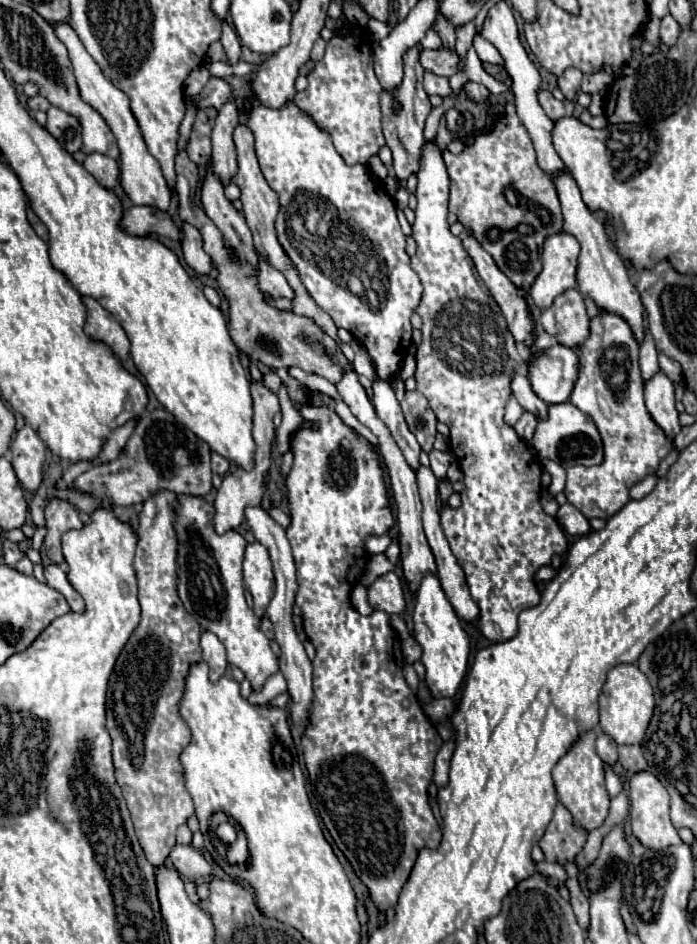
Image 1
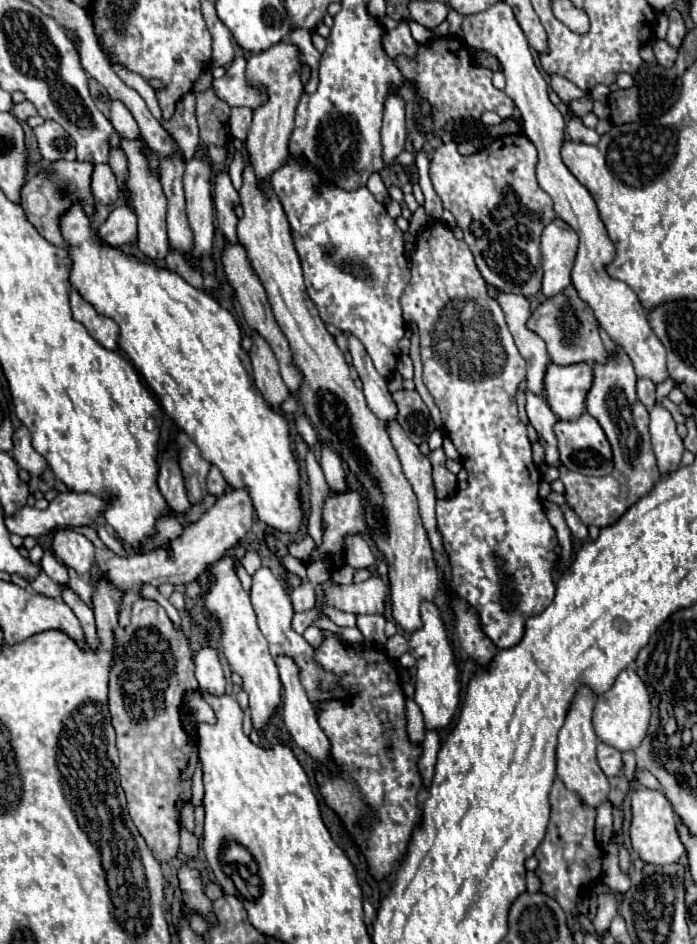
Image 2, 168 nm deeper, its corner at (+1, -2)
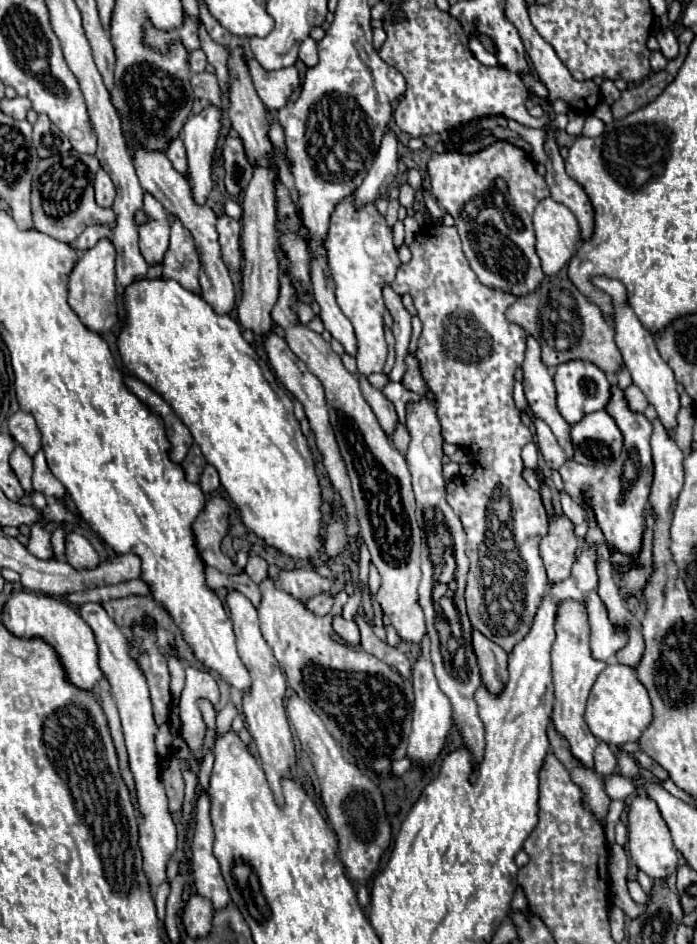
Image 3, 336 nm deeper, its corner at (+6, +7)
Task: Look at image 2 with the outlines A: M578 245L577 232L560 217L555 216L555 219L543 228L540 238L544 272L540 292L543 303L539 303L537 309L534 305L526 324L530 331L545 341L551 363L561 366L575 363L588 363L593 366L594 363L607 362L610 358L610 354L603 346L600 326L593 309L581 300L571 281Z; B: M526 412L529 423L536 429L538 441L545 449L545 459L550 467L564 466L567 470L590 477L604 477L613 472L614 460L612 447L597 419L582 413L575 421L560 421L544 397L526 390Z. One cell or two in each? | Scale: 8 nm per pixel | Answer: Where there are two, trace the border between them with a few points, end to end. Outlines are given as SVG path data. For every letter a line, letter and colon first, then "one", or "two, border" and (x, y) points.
A: two, border (571, 284), (556, 294), (543, 298)
B: two, border (557, 419), (553, 426), (553, 431), (557, 441), (557, 452), (562, 465)

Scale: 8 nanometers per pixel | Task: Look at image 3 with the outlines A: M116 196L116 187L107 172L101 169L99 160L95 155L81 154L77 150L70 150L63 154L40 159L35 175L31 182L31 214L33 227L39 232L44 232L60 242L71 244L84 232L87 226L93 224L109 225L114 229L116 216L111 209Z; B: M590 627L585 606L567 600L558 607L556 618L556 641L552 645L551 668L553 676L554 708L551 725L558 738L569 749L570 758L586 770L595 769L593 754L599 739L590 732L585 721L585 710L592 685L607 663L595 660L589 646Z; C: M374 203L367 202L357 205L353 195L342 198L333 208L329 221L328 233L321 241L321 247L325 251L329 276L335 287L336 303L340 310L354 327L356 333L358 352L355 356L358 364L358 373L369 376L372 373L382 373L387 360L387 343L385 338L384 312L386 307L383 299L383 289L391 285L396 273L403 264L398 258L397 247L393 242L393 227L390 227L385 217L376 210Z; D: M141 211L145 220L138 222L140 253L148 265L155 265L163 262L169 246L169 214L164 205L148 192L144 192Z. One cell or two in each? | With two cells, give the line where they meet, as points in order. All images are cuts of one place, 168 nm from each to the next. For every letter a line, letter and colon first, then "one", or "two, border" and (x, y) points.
A: two, border (100, 169), (94, 173), (92, 180), (94, 200), (102, 207), (110, 209)
B: one
C: one
D: one

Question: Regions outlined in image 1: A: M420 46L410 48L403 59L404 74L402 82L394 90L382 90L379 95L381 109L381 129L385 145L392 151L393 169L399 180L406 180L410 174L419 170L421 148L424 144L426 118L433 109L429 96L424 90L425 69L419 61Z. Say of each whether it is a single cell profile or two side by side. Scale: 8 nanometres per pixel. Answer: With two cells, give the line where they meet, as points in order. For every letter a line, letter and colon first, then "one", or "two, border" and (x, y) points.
A: one

